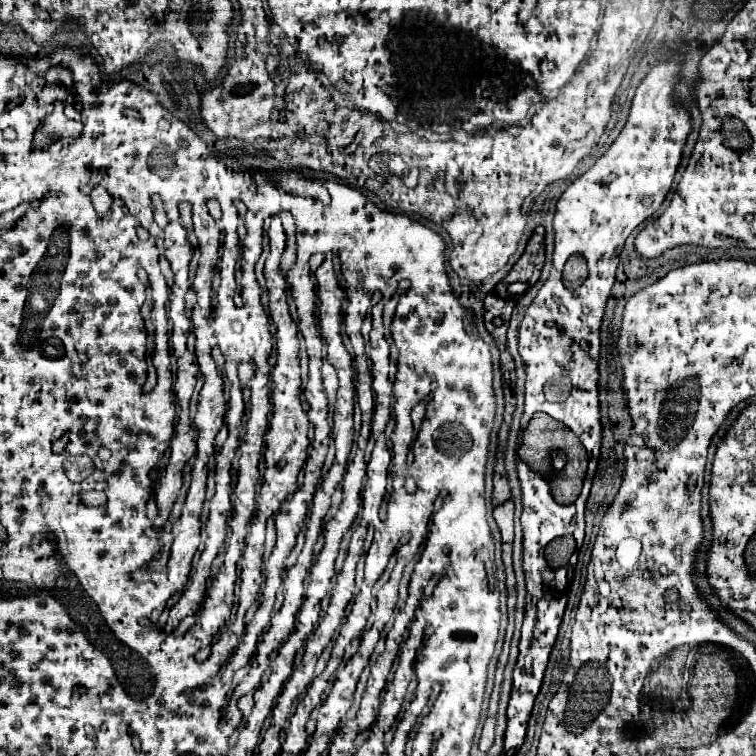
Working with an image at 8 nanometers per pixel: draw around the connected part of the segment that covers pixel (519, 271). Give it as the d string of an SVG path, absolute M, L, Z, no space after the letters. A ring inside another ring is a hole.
M537 227L535 233L531 235L531 239L527 241L527 247L525 247L525 253L521 255L521 259L513 265L509 275L497 285L495 293L499 297L503 295L503 287L507 289L513 283L529 283L529 285L537 283L541 269L543 269L543 263L545 263L545 243L543 243L543 239L545 239L545 229Z

